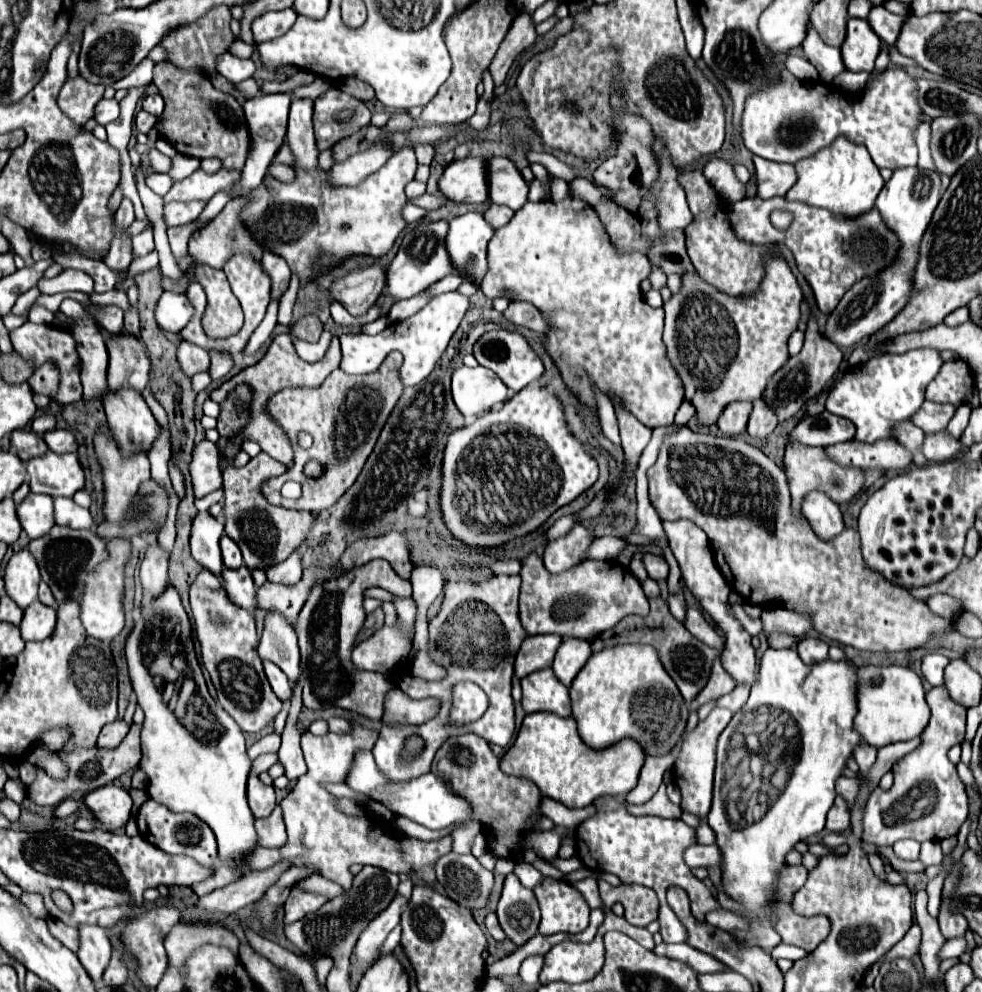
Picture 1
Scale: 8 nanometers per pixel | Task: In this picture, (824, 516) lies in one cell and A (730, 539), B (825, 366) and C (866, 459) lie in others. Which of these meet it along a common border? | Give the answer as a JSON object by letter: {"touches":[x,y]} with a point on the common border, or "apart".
{"A":{"touches":[816,534]},"B":"apart","C":"apart"}

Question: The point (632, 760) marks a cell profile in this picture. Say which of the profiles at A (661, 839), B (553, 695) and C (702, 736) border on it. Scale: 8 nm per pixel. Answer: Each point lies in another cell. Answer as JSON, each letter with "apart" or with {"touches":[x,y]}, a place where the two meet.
{"A":{"touches":[610,796]},"B":{"touches":[550,712]},"C":"apart"}

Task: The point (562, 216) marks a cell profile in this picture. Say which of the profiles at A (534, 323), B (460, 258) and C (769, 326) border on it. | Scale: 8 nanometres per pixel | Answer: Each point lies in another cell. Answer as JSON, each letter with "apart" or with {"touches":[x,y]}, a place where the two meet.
{"A":{"touches":[538,310]},"B":{"touches":[486,257]},"C":{"touches":[668,357]}}

